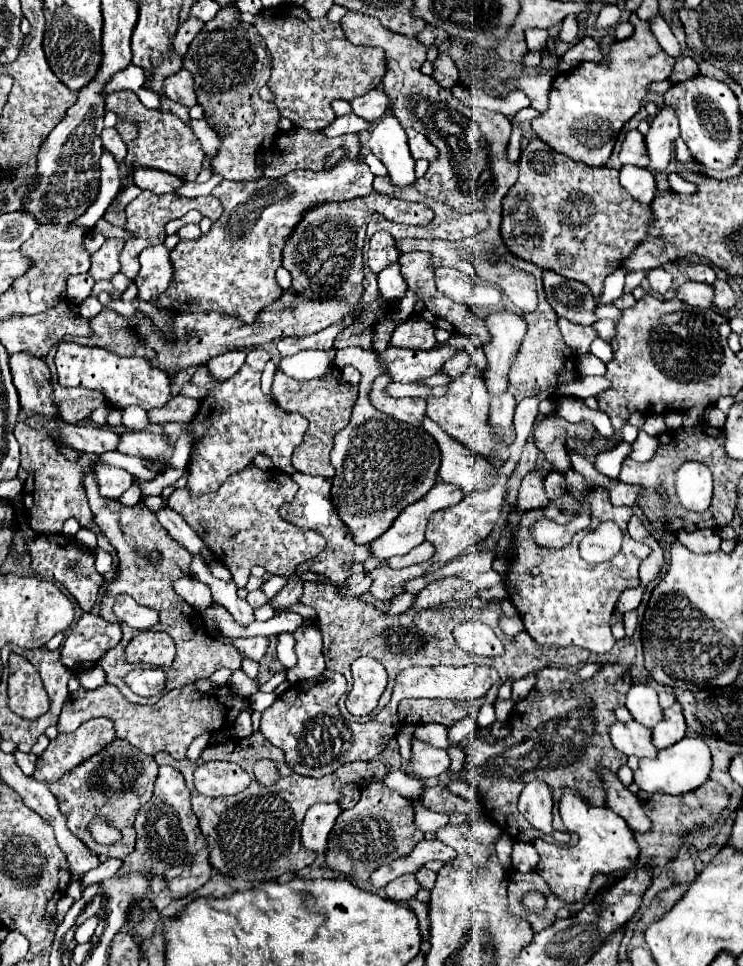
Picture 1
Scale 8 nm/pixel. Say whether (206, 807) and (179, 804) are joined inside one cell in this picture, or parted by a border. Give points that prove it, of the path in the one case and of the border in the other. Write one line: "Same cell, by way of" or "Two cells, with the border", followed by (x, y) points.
Two cells, with the border (158, 765), (172, 766), (173, 768), (175, 768), (175, 770), (179, 770), (179, 772), (183, 774), (187, 788), (190, 790), (191, 804)

